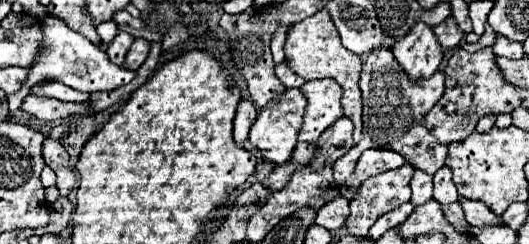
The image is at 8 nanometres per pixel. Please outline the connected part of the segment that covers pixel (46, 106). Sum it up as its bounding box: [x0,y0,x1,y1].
[21,94,91,120]

